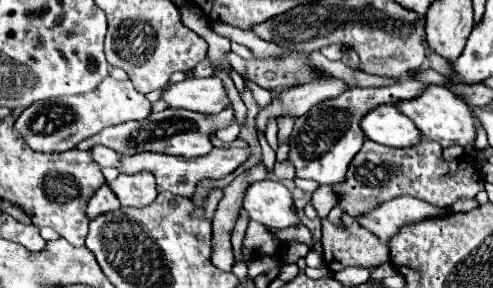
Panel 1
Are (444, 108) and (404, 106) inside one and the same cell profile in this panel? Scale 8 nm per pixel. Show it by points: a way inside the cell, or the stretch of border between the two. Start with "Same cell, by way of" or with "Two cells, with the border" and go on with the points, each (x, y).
Same cell, by way of (438, 107)

